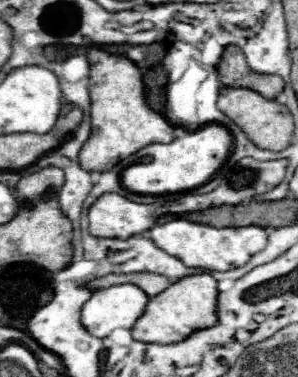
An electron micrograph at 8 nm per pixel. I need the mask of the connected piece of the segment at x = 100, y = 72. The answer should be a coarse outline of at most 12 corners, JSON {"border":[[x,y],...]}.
{"border":[[90,48],[88,172],[112,170],[174,126],[144,100],[141,69]]}

